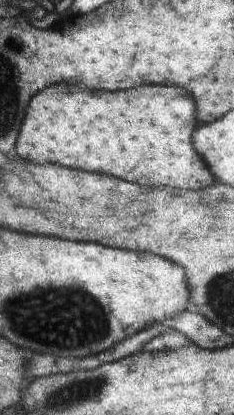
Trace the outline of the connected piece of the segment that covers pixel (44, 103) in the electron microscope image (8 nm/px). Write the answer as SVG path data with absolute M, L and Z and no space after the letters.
M51 85L45 93L33 97L29 117L24 119L16 141L17 153L33 163L59 163L71 169L85 169L91 173L105 173L149 187L177 187L201 189L215 183L215 177L205 167L203 159L193 147L193 131L197 127L195 101L191 93L181 87L143 85L127 91L93 91L71 85Z

